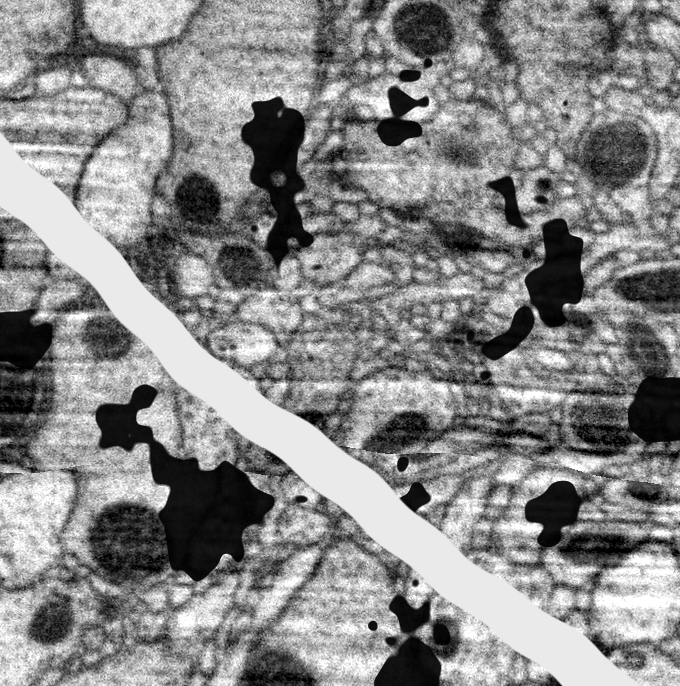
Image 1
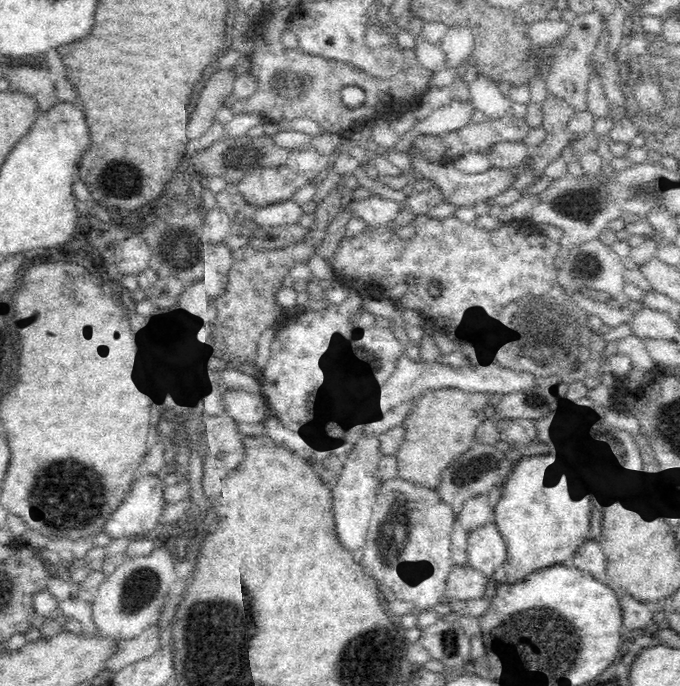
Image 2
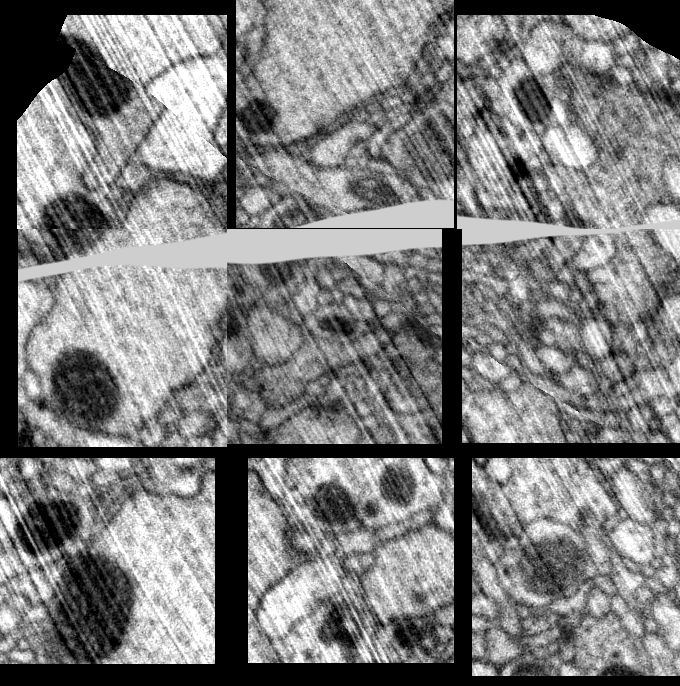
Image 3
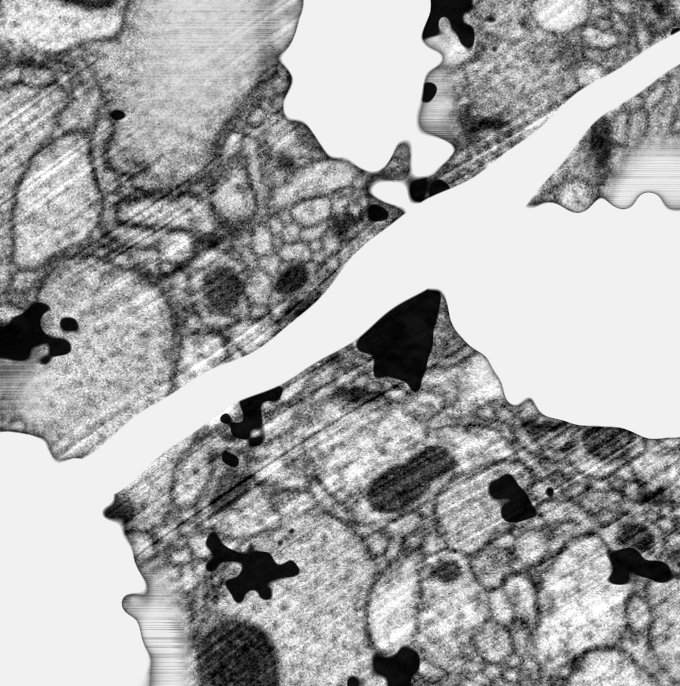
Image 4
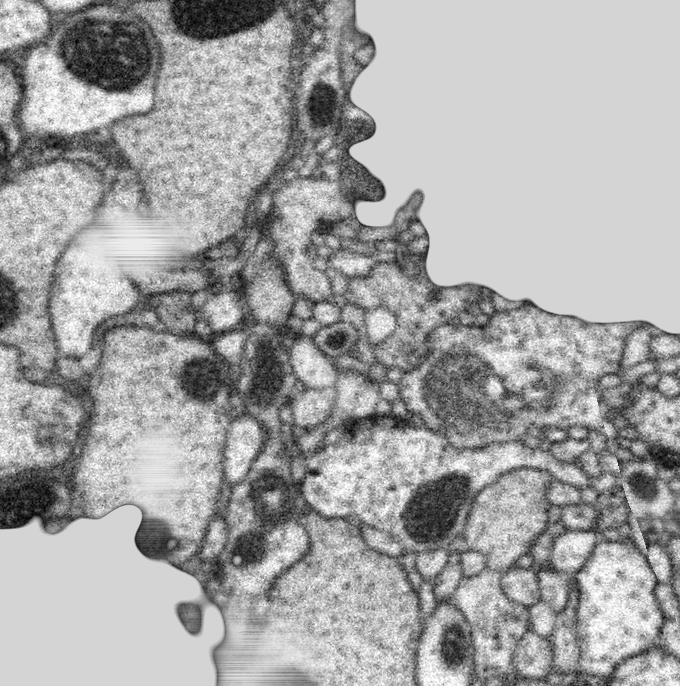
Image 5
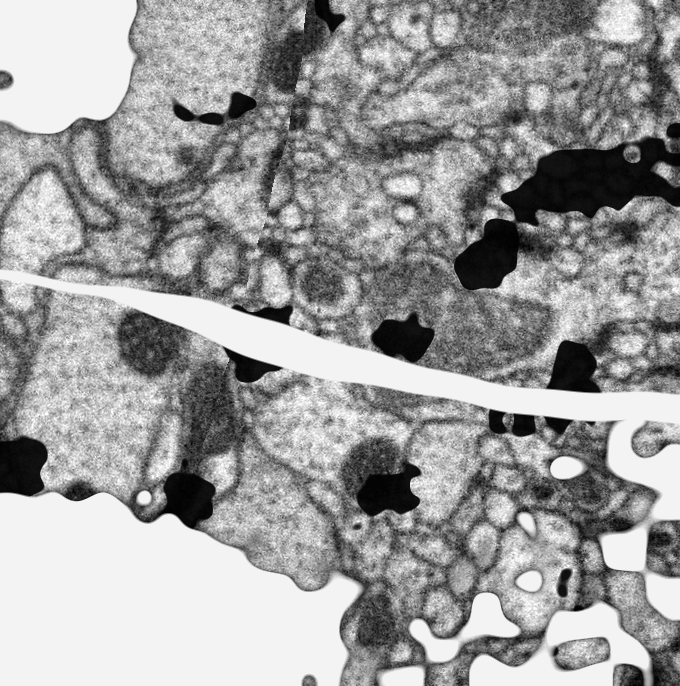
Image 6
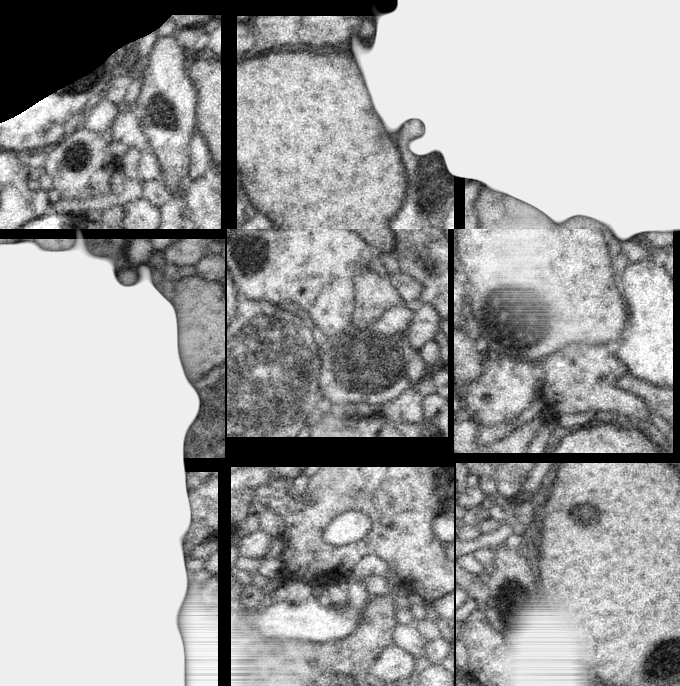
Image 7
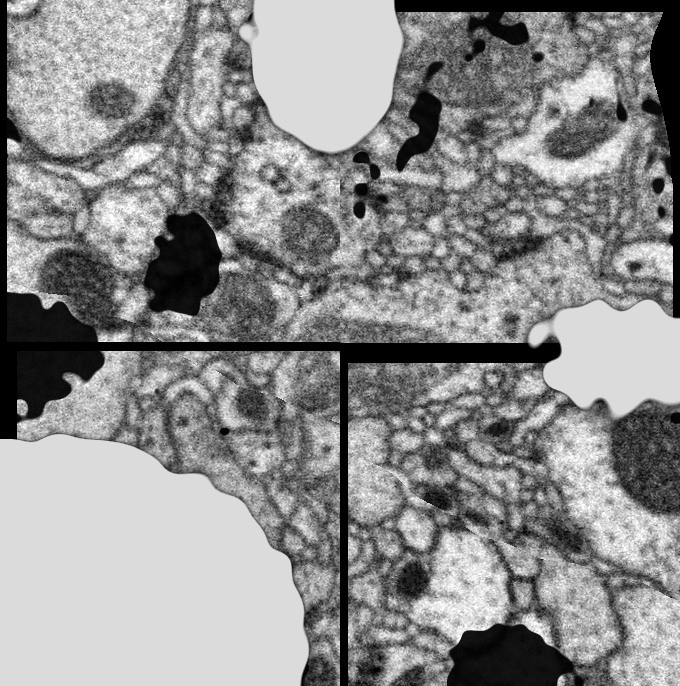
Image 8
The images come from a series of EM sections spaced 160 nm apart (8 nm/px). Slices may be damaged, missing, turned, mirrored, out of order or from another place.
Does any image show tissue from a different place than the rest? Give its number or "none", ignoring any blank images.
none

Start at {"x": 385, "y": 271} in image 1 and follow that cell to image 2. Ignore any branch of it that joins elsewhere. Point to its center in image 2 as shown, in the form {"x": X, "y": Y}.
{"x": 287, "y": 213}

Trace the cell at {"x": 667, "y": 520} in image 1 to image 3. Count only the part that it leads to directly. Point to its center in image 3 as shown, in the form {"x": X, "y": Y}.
{"x": 501, "y": 648}

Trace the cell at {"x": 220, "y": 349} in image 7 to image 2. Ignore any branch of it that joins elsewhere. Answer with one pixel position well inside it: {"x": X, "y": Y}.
{"x": 442, "y": 427}

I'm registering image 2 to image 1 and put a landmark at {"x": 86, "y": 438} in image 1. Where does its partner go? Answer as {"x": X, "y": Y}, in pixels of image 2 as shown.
{"x": 62, "y": 397}

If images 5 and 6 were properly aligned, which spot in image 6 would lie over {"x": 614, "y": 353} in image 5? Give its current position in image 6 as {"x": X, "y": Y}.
{"x": 581, "y": 338}

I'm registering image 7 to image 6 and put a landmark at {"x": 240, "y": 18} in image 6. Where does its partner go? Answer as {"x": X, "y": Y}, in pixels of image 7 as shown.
{"x": 583, "y": 626}

